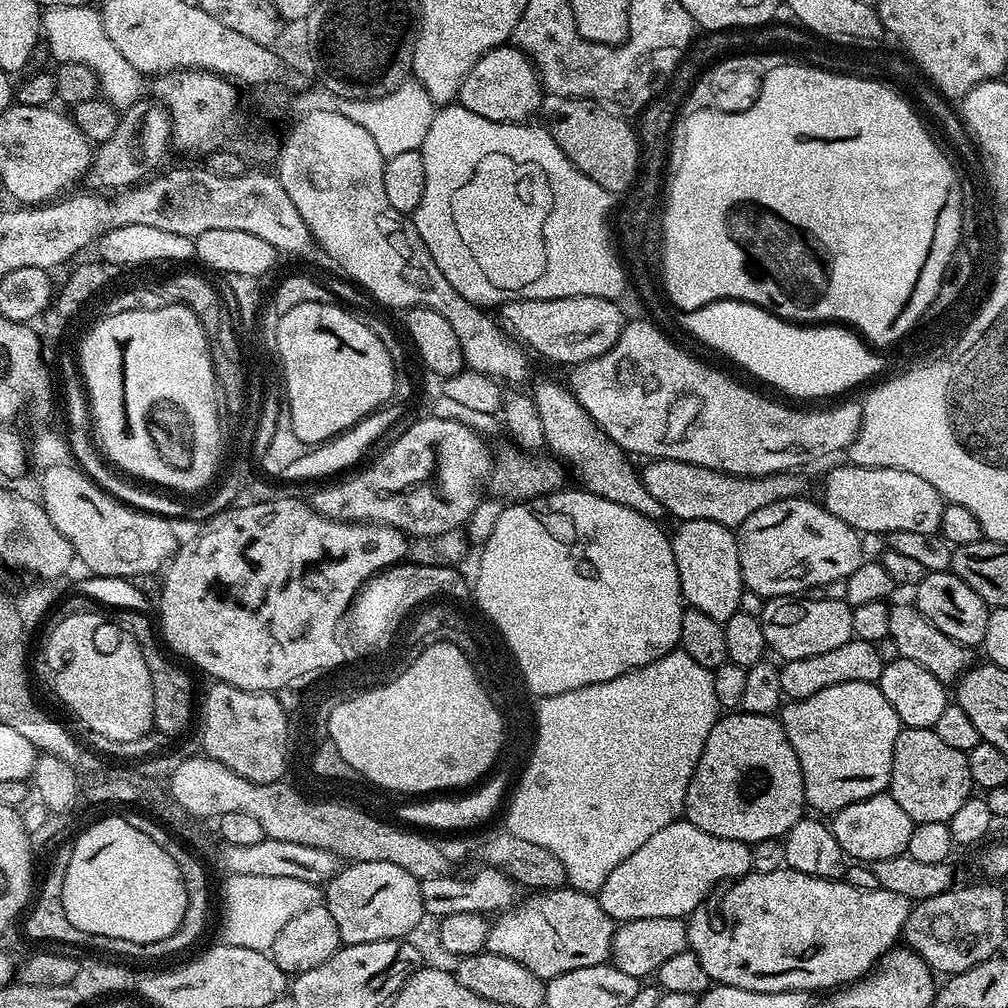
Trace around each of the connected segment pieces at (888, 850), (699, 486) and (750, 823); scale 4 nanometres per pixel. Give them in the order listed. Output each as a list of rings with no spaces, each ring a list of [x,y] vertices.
[[[891,794],[862,798],[862,802],[850,802],[831,817],[830,827],[838,846],[842,846],[845,857],[852,862],[871,862],[882,858],[894,858],[907,853],[912,819]]]
[[[649,459],[645,464],[648,465],[639,469],[640,480],[646,490],[650,490],[650,498],[654,498],[669,517],[677,516],[675,519],[680,522],[709,520],[736,530],[750,518],[750,514],[762,510],[762,506],[770,506],[770,502],[798,496],[805,491],[803,478],[792,470],[769,476],[731,476],[677,460]]]
[[[732,710],[721,715],[714,730],[710,730],[710,738],[706,738],[702,758],[698,758],[698,766],[686,790],[684,816],[687,820],[698,826],[698,830],[706,830],[706,834],[757,846],[763,840],[779,841],[787,836],[805,812],[802,766],[779,719],[775,715],[750,714],[743,710]]]

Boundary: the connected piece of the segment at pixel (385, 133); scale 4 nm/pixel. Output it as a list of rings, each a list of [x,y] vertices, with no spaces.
[[[409,78],[398,85],[390,94],[373,100],[337,99],[334,107],[350,122],[358,122],[378,142],[378,150],[385,158],[394,154],[419,152],[426,142],[426,134],[430,130],[430,122],[434,115],[434,105],[426,90],[415,79]]]

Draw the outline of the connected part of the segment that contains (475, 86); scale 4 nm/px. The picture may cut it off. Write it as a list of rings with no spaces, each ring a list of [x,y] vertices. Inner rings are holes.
[[[501,46],[482,54],[482,58],[478,58],[478,62],[474,62],[474,66],[464,75],[458,102],[466,110],[474,110],[474,114],[482,114],[482,118],[490,118],[490,122],[523,124],[535,117],[532,115],[540,108],[540,96],[542,97],[542,89],[535,64],[519,48]]]

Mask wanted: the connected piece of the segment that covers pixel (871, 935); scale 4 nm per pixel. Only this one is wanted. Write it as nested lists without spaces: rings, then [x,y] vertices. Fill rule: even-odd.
[[[779,866],[773,872],[758,872],[752,870],[747,875],[737,879],[732,889],[716,904],[711,912],[708,906],[701,906],[687,917],[688,948],[696,955],[702,968],[706,970],[709,981],[725,984],[726,986],[743,986],[745,990],[802,990],[803,992],[819,993],[821,990],[835,990],[847,986],[854,980],[861,980],[876,967],[881,956],[888,953],[890,948],[897,945],[901,939],[906,918],[912,912],[912,904],[902,894],[894,894],[890,890],[879,887],[874,890],[858,890],[843,879],[823,880],[810,874],[802,874],[787,866]]]

